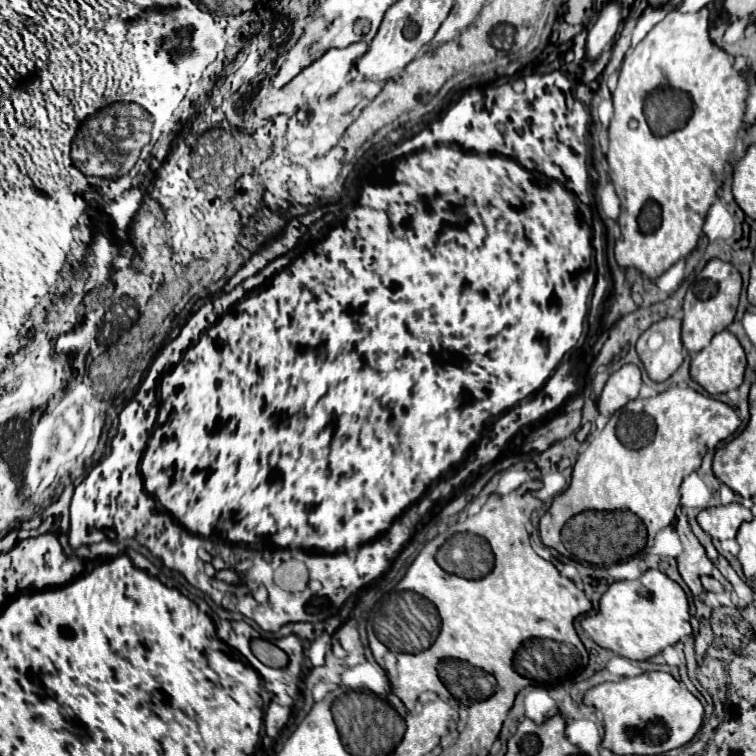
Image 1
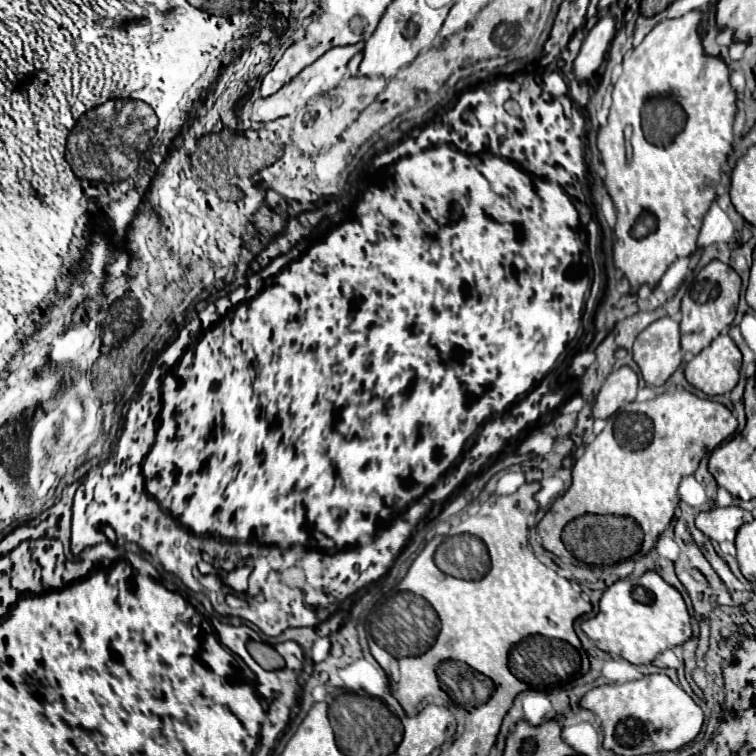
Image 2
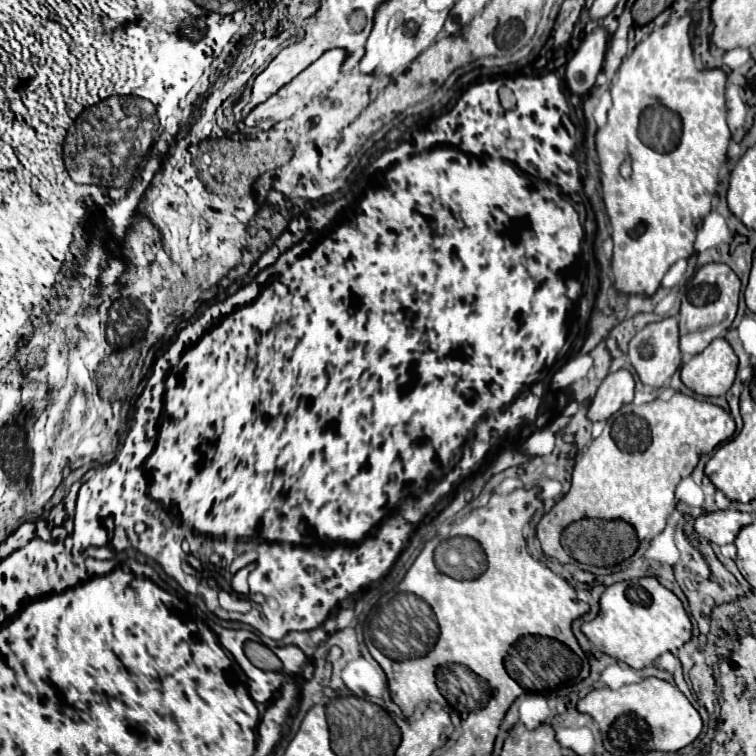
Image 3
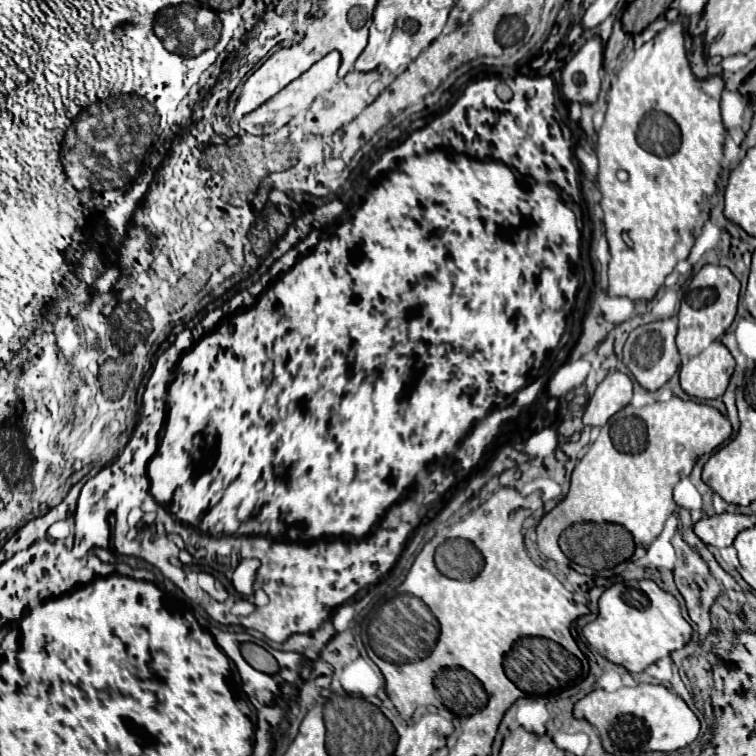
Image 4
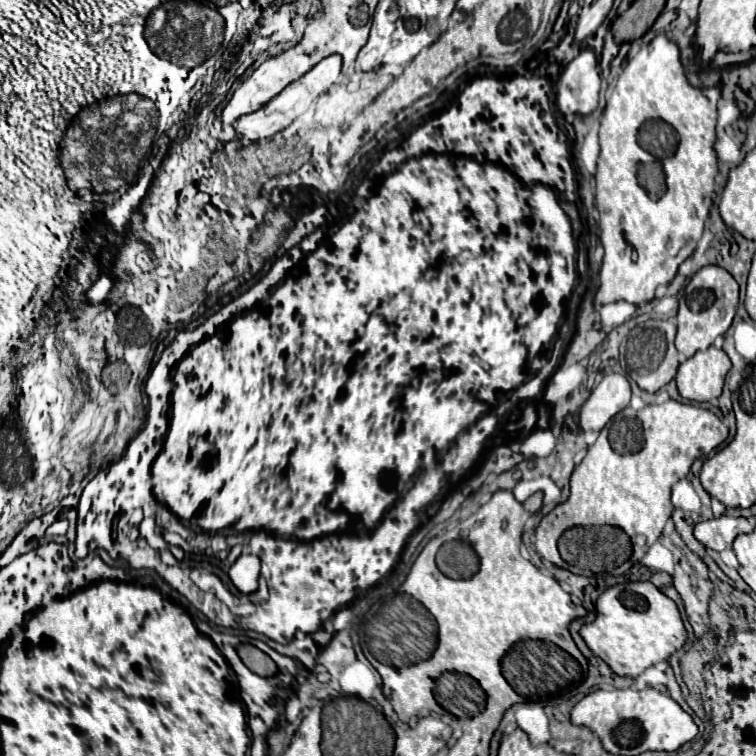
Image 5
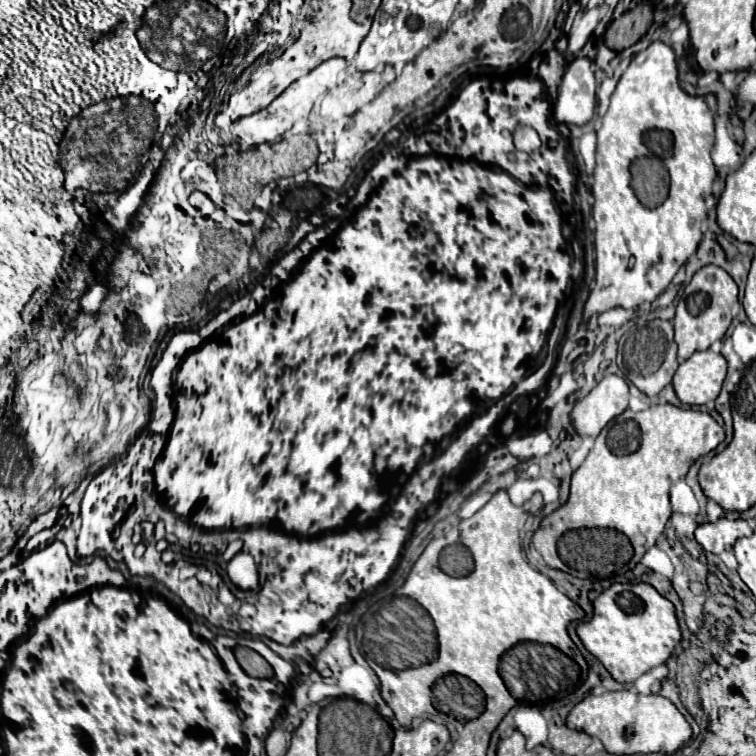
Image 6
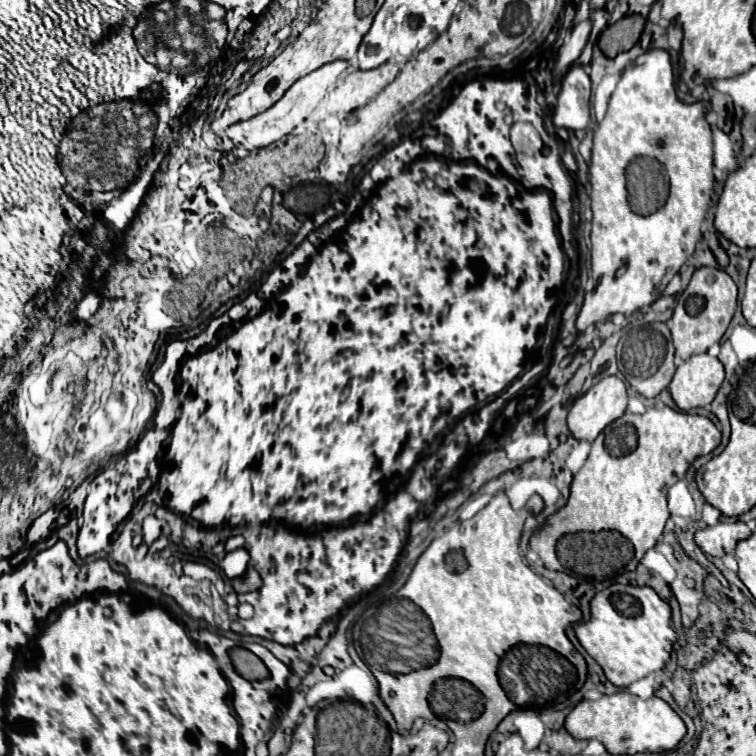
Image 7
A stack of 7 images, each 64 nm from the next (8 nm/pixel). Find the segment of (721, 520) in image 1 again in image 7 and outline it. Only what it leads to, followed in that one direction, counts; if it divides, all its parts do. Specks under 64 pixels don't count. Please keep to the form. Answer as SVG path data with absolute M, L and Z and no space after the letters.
M736 520L736 522L718 522L716 526L706 526L696 532L696 544L704 554L710 556L724 556L734 554L734 548L740 540L750 536L750 528Z

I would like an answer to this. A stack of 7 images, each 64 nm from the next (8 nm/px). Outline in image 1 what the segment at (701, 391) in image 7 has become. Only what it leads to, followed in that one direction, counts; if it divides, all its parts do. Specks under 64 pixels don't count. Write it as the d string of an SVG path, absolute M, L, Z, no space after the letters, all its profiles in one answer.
M728 330L716 334L710 346L700 350L692 358L690 366L692 378L710 394L720 394L738 388L744 380L744 370L744 348L740 346L738 338Z

